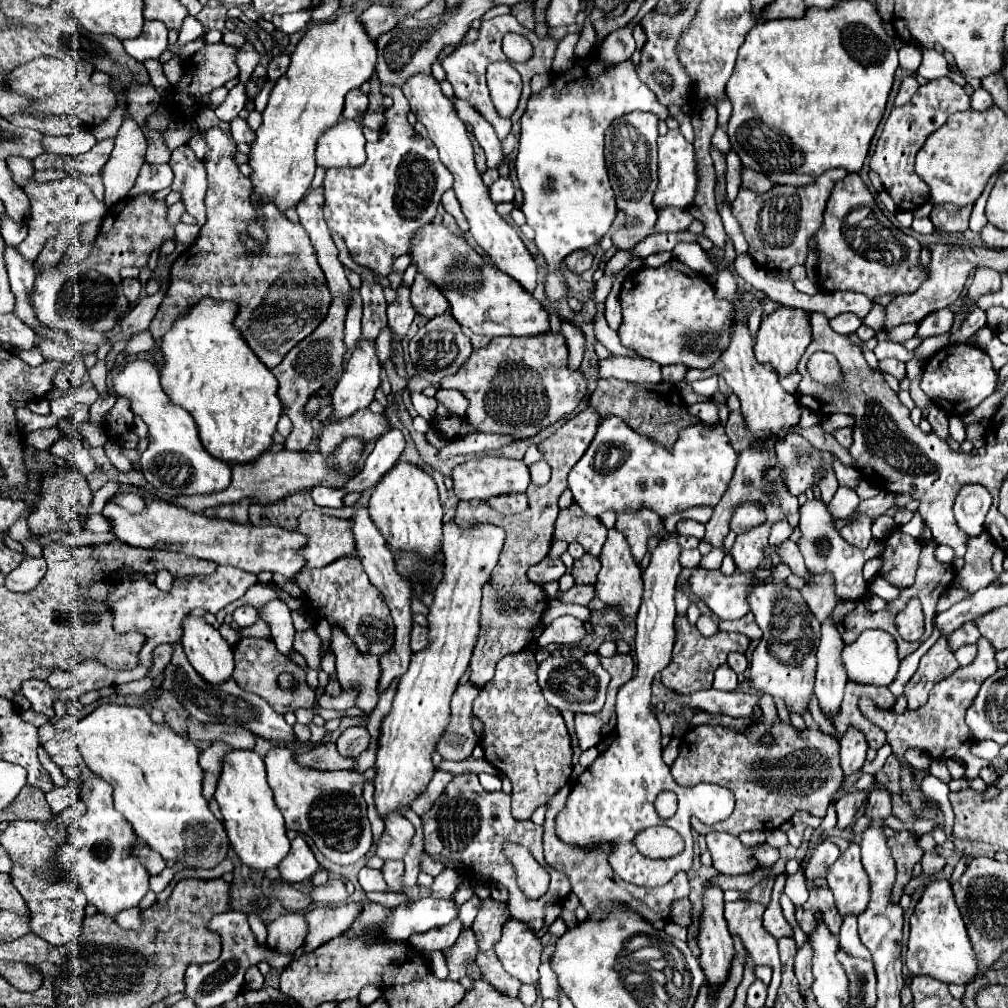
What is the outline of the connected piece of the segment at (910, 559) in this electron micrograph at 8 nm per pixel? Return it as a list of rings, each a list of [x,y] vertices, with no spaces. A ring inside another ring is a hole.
[[[895,528],[884,541],[884,567],[880,575],[894,587],[910,587],[914,583],[914,571],[918,567],[920,549],[922,545],[918,539],[904,535],[900,533],[900,528]]]

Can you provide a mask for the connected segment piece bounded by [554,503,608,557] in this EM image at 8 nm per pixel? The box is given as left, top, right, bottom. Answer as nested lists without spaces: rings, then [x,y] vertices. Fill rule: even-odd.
[[[576,503],[558,513],[554,539],[566,541],[566,543],[576,541],[584,547],[586,553],[598,557],[606,541],[606,535],[608,535],[608,529],[596,517],[588,517]]]

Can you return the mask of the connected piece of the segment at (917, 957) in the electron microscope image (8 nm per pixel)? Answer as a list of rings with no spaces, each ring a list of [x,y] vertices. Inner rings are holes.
[[[946,879],[930,883],[910,917],[910,939],[906,953],[906,967],[912,975],[930,975],[944,983],[968,985],[976,979],[980,965],[974,955],[966,925],[956,907],[954,893]]]

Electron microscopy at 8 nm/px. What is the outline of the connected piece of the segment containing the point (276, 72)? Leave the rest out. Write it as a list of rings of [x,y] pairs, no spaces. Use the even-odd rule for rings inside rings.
[[[284,53],[274,55],[274,57],[270,59],[270,63],[268,63],[268,79],[270,79],[270,81],[280,79],[280,77],[286,73],[288,65],[290,65],[290,57],[288,57],[288,55],[284,55]]]

